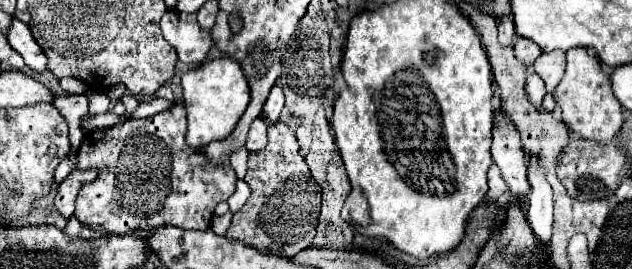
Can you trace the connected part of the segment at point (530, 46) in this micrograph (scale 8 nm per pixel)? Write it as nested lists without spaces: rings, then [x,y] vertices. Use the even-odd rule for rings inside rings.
[[[518,39],[516,45],[514,45],[514,53],[516,53],[516,57],[518,57],[522,63],[532,65],[542,51],[540,51],[540,47],[538,47],[536,43],[532,43],[530,39]]]

